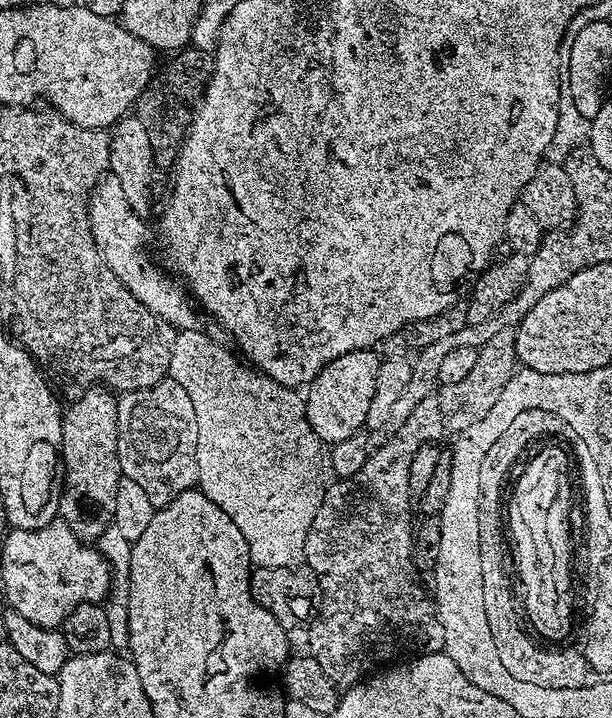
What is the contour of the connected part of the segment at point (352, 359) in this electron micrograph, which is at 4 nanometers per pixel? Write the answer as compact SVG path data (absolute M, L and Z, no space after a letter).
M370 348L354 350L334 358L307 385L306 418L316 437L325 445L331 446L350 438L366 425L366 414L370 414L370 401L374 399L374 386L378 383L379 355Z

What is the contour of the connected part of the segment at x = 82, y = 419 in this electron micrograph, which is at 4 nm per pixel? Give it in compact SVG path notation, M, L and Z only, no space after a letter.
M97 386L88 388L83 394L75 397L71 401L72 404L63 409L64 425L62 426L62 446L60 447L60 455L64 462L64 485L60 491L60 510L58 513L59 519L66 522L66 526L70 526L70 530L74 530L74 534L82 541L96 542L96 539L103 534L104 531L109 531L112 519L114 518L114 501L118 499L118 486L121 482L120 463L118 462L118 406L116 405L118 396L117 393L103 387Z

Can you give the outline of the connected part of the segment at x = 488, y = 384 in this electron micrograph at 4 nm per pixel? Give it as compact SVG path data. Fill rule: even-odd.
M511 328L498 330L494 338L476 348L476 353L478 358L470 374L466 374L466 378L459 382L440 384L430 395L422 398L422 402L414 406L410 418L395 425L396 433L381 448L373 447L369 451L366 466L362 466L358 474L348 480L337 479L332 482L336 484L329 483L325 487L318 514L314 514L314 522L310 522L303 563L316 576L320 598L318 619L307 629L307 651L316 659L318 666L326 670L326 678L330 678L338 690L352 688L381 666L444 651L440 616L429 589L427 592L420 585L422 576L412 561L414 497L410 495L410 462L423 444L436 444L447 436L455 438L462 430L466 430L466 426L474 426L474 422L486 418L486 414L490 414L498 402L502 390L506 390L512 375L518 371L516 333Z

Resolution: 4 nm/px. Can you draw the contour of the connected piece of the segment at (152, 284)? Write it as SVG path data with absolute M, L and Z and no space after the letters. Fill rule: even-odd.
M97 180L92 191L88 193L90 230L106 266L114 270L122 286L126 286L126 290L130 290L130 294L138 298L142 306L146 306L146 310L170 322L172 328L181 332L199 329L201 313L187 289L182 284L175 285L166 280L160 272L156 273L149 263L147 244L144 243L144 228L141 228L140 222L133 215L134 212L129 211L128 205L129 202L124 199L124 194L120 191L120 185L116 180Z

